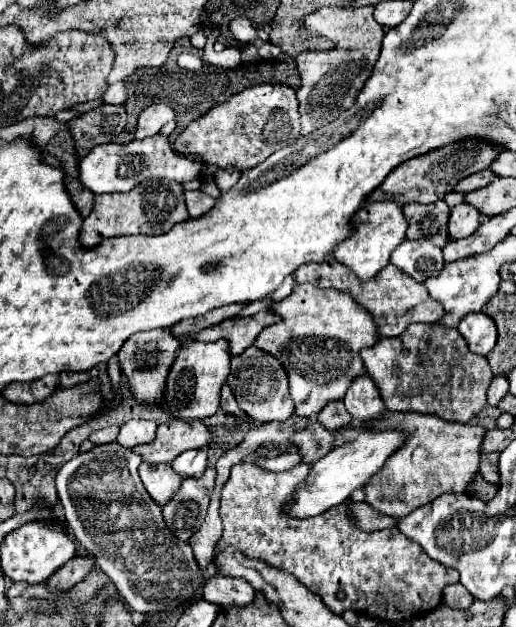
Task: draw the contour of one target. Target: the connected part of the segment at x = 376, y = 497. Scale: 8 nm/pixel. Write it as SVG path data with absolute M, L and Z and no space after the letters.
M385 411L377 421L365 423L357 429L377 429L391 431L401 429L407 435L405 443L385 461L381 471L369 479L363 487L365 503L369 503L375 511L389 517L409 515L413 509L427 505L443 493L463 493L479 471L479 449L485 437L485 429L479 425L461 425L449 423L435 415L423 413L391 413Z

